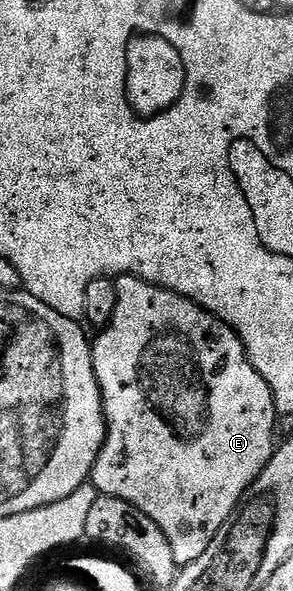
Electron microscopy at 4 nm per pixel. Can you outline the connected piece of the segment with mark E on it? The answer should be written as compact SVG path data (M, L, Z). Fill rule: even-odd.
M121 275L115 280L117 289L117 308L114 309L112 320L108 326L95 336L92 343L92 364L96 380L100 386L101 404L104 409L106 432L104 447L96 458L92 467L90 481L97 492L105 498L124 500L128 504L138 508L156 527L163 529L165 536L170 538L171 551L174 553L175 563L178 567L193 563L198 557L202 557L210 547L211 541L217 536L218 530L225 524L225 521L236 511L243 499L245 492L249 490L252 483L261 475L276 448L274 433L276 431L276 403L273 401L273 393L260 371L254 369L254 365L248 359L246 349L242 341L234 333L230 325L226 325L218 317L211 315L206 309L202 309L192 299L182 297L173 291L167 291L161 287L155 287L152 283L142 281L133 275ZM147 379L163 379L170 383L170 413L176 419L190 417L193 413L203 415L208 420L207 430L195 441L180 439L177 433L168 425L167 421L158 413L157 409L150 403L150 397L144 382Z

